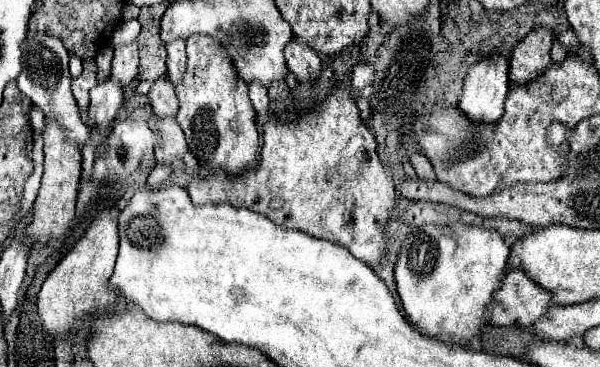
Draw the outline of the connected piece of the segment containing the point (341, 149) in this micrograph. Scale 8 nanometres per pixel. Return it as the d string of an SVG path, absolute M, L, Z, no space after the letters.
M332 94L330 98L326 98L322 104L318 104L316 110L304 114L300 120L294 120L294 122L268 122L264 124L264 146L262 146L262 156L260 156L260 166L240 174L240 176L226 176L226 174L212 174L212 176L206 176L206 178L194 178L188 186L188 192L190 192L190 198L196 206L202 206L202 204L214 203L221 204L226 203L231 206L246 206L250 210L256 210L264 216L268 216L272 222L278 222L280 226L284 228L292 228L292 230L300 230L300 232L306 232L306 234L312 234L316 238L324 238L324 240L332 240L344 248L348 248L356 258L364 260L366 264L372 264L372 268L376 268L384 258L386 258L386 224L388 220L392 218L392 210L394 210L394 204L396 204L396 192L394 192L394 182L392 182L392 174L390 174L390 168L386 164L380 162L378 158L378 152L376 152L376 140L374 140L374 134L366 128L366 124L362 122L360 118L360 110L354 102L354 98L350 94Z

